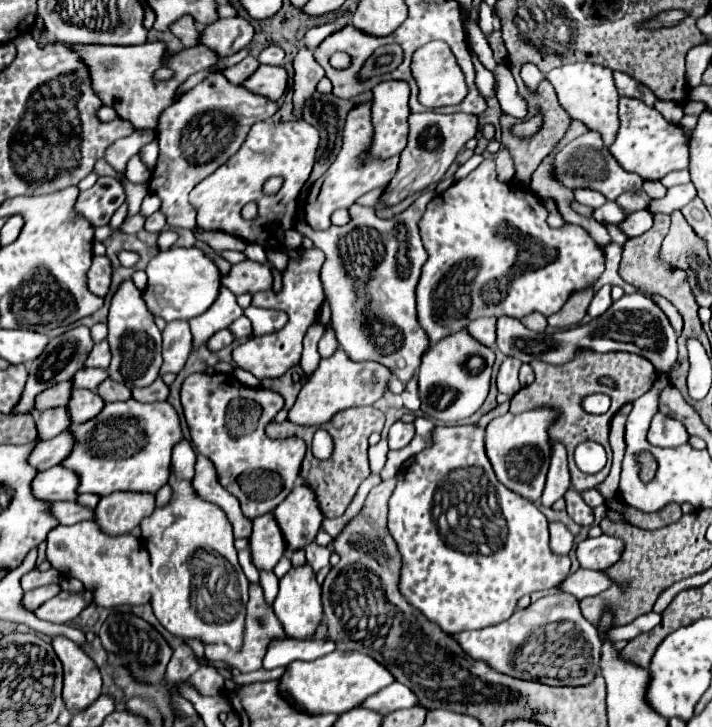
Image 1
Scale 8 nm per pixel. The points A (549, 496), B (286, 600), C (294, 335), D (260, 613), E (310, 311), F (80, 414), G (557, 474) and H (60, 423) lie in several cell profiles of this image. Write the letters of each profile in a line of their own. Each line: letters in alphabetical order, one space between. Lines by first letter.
A G
B
C E
D
F
H

